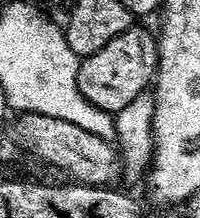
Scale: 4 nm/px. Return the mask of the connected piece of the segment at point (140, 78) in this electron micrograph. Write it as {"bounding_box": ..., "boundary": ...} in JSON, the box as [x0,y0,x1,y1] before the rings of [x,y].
{"bounding_box":[77,25,157,113],"boundary":[[[132,25],[114,40],[103,45],[95,53],[81,59],[81,68],[77,74],[79,89],[91,105],[99,109],[116,113],[125,105],[134,101],[147,91],[157,74],[157,35],[145,27]]]}

